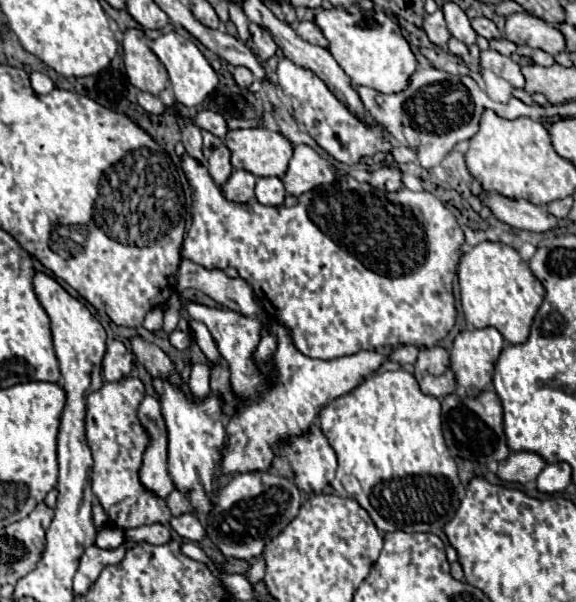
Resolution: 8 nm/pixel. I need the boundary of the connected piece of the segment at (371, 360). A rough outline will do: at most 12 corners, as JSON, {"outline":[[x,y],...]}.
{"outline":[[196,303],[244,409],[226,425],[222,473],[266,471],[278,439],[388,361],[310,359],[278,335],[278,379],[250,355],[262,323]]}

